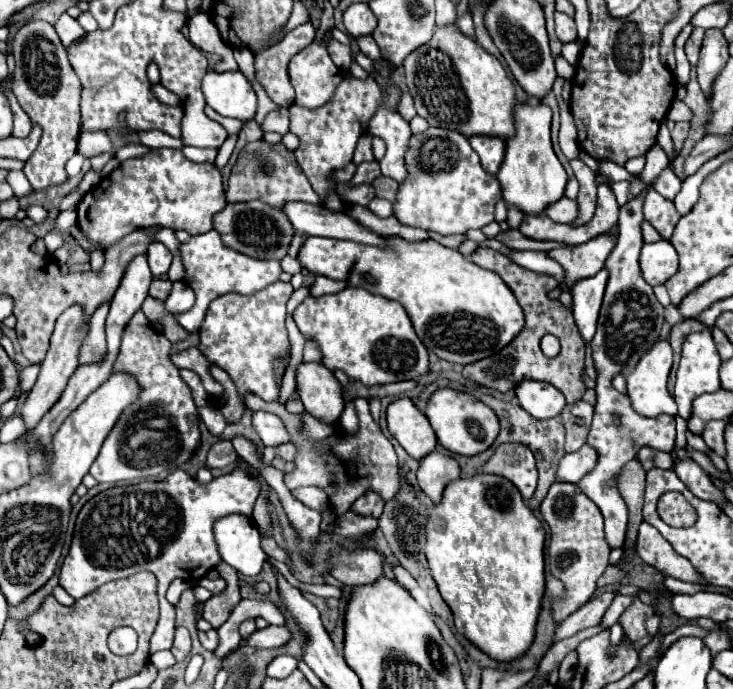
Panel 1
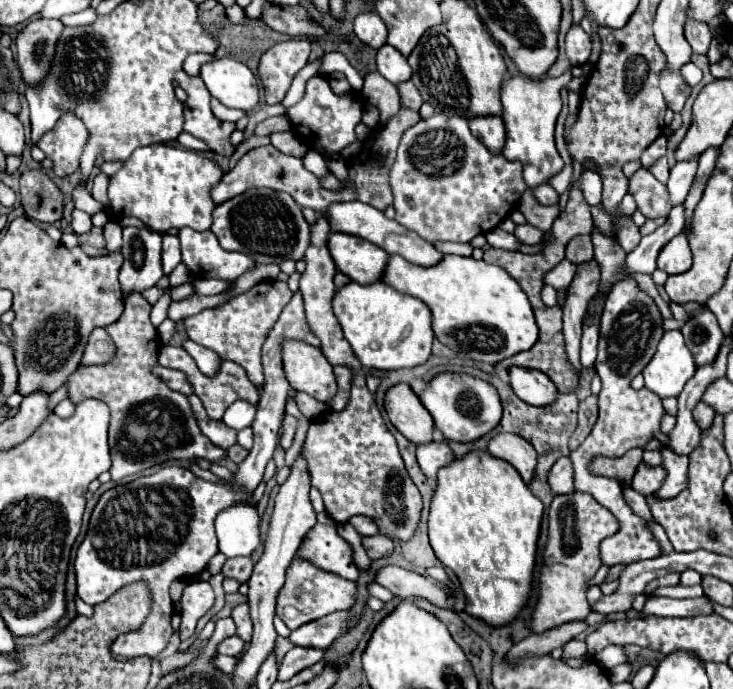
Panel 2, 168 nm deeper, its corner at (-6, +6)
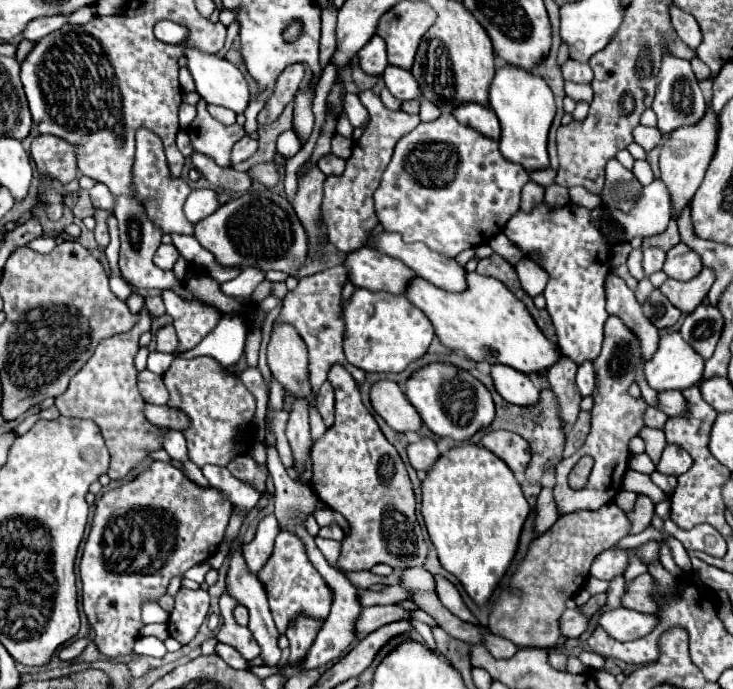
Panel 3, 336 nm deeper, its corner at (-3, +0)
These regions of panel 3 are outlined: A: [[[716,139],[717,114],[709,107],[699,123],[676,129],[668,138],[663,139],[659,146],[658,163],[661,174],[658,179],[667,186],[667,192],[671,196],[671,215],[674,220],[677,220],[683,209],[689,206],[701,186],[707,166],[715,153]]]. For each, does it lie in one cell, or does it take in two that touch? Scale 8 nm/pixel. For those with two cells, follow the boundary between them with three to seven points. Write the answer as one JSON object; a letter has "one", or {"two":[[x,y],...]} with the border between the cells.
{"A":"one"}

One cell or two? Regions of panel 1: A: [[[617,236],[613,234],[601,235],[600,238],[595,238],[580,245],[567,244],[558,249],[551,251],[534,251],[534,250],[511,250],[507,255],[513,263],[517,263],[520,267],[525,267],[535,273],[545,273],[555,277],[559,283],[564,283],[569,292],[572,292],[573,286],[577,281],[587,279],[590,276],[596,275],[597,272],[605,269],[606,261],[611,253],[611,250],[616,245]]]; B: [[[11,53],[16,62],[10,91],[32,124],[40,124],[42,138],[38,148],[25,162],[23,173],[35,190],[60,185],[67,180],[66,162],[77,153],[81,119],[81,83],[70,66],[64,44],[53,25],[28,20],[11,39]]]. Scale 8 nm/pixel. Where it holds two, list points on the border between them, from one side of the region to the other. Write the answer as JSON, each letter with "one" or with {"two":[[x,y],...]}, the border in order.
{"A":{"two":[[545,252],[547,256],[561,266],[563,282]]},"B":"one"}

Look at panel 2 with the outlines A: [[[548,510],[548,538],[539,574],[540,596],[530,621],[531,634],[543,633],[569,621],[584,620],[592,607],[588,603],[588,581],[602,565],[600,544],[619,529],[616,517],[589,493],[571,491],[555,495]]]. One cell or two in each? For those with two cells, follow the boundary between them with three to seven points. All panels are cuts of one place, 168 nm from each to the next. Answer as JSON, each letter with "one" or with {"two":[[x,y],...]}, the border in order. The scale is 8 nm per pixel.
{"A":"one"}

